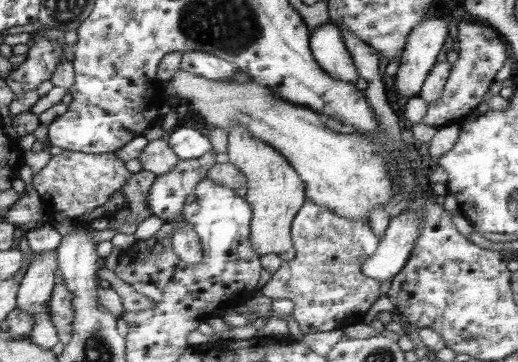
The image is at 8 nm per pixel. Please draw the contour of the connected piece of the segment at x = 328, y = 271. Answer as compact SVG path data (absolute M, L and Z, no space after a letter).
M308 198L300 212L294 217L292 239L293 246L297 249L296 256L291 261L281 262L280 268L260 288L260 293L268 298L273 298L273 300L288 299L294 302L295 309L291 315L298 322L303 333L332 332L344 329L350 324L362 323L364 314L382 296L380 282L364 273L365 262L377 252L380 244L369 221L365 218L359 218L359 220L342 218L329 206L322 206L321 203L312 202Z

